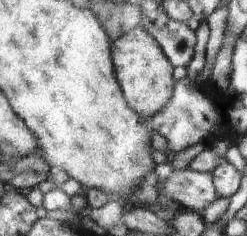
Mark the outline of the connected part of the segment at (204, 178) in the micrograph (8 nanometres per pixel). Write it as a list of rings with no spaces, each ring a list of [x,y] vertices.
[[[188,167],[172,170],[168,178],[157,184],[158,194],[166,195],[180,208],[202,214],[216,198],[212,173],[201,173]]]

